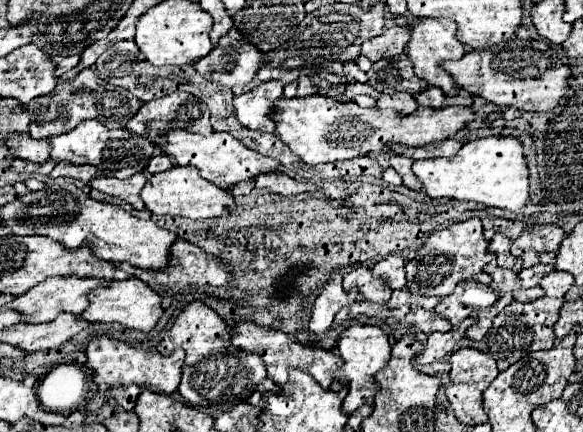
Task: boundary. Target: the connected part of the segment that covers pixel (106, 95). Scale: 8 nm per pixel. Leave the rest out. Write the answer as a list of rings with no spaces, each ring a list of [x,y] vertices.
[[[90,66],[90,68],[84,68],[76,78],[72,80],[60,80],[56,84],[56,88],[48,94],[48,96],[38,96],[34,98],[26,108],[28,108],[28,114],[30,114],[30,130],[28,134],[32,138],[48,138],[48,136],[56,136],[56,134],[66,134],[70,130],[74,130],[80,122],[84,120],[100,120],[106,128],[124,128],[128,124],[128,120],[138,112],[138,108],[142,106],[142,102],[130,94],[130,90],[124,90],[120,86],[114,86],[110,82],[104,82],[98,74],[96,74],[96,68]]]

